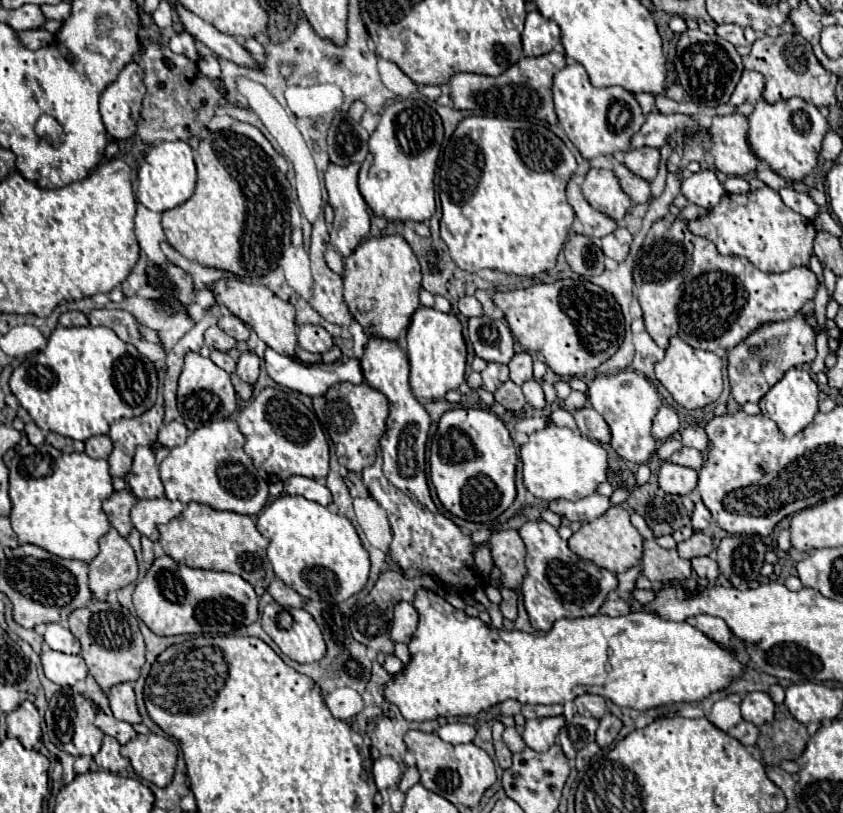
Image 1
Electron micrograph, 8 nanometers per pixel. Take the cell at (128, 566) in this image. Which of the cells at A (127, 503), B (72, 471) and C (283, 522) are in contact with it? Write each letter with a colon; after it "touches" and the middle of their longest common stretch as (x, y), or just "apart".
A: touches (119, 532)
B: touches (98, 545)
C: apart

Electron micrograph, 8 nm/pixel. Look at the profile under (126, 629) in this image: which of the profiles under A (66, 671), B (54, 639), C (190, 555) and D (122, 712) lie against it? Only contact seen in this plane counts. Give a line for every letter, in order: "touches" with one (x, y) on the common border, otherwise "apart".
A: touches (85, 663)
B: touches (76, 638)
C: apart
D: touches (119, 683)

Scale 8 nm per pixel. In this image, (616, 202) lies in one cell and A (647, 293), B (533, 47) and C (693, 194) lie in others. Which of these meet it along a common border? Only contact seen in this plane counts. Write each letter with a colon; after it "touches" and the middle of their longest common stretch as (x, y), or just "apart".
A: apart
B: apart
C: apart

